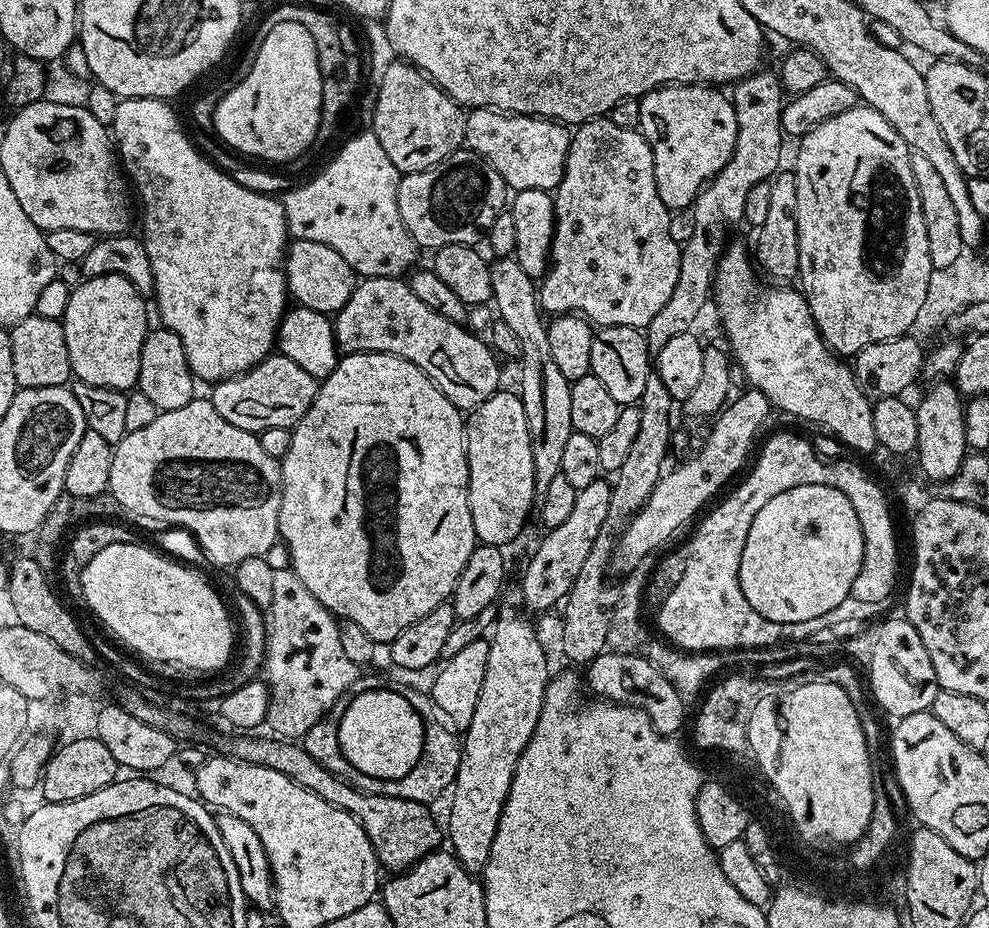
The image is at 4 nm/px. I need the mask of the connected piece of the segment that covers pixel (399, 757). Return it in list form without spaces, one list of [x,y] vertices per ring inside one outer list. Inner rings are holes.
[[[372,688],[369,692],[360,692],[348,705],[343,705],[340,722],[337,726],[337,742],[340,755],[352,768],[357,768],[364,776],[372,780],[395,782],[410,774],[418,762],[424,745],[424,720],[420,717],[417,705],[412,705],[400,692],[391,692],[388,688]]]

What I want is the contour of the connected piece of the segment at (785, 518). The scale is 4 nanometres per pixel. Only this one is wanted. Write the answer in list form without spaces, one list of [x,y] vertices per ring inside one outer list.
[[[794,486],[794,490],[782,490],[782,494],[770,498],[758,510],[758,518],[754,518],[750,534],[746,534],[746,550],[742,550],[740,563],[742,594],[770,622],[810,622],[810,618],[822,618],[822,614],[852,595],[863,557],[862,526],[858,526],[858,514],[854,514],[850,498],[842,490],[834,490],[834,486]]]

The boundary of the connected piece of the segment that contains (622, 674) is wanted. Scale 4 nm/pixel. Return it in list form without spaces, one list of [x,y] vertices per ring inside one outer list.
[[[605,650],[593,658],[592,663],[587,665],[586,672],[586,688],[593,697],[640,709],[650,718],[660,735],[675,737],[676,731],[683,726],[685,700],[681,698],[680,692],[668,683],[667,675],[657,665],[646,662],[646,658]]]

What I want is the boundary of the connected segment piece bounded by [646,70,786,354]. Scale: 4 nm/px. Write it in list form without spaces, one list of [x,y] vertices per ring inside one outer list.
[[[757,70],[751,76],[746,76],[742,80],[735,81],[730,92],[730,99],[734,106],[734,114],[738,118],[738,138],[734,142],[734,154],[726,166],[712,180],[709,180],[704,191],[696,195],[694,203],[691,205],[692,212],[692,233],[688,236],[688,241],[683,241],[680,250],[680,269],[678,270],[678,286],[674,286],[674,294],[666,301],[666,306],[650,318],[646,329],[648,337],[649,353],[655,354],[670,342],[670,338],[678,338],[678,334],[691,332],[697,326],[696,319],[700,316],[700,311],[704,308],[704,303],[709,303],[712,293],[712,283],[716,280],[716,267],[720,265],[720,257],[724,255],[726,245],[729,243],[728,231],[737,223],[743,221],[746,210],[746,198],[750,195],[750,189],[759,184],[771,181],[777,175],[780,164],[780,151],[784,148],[786,137],[784,128],[780,124],[780,112],[786,103],[785,93],[778,83],[778,76],[775,71],[764,72]]]

